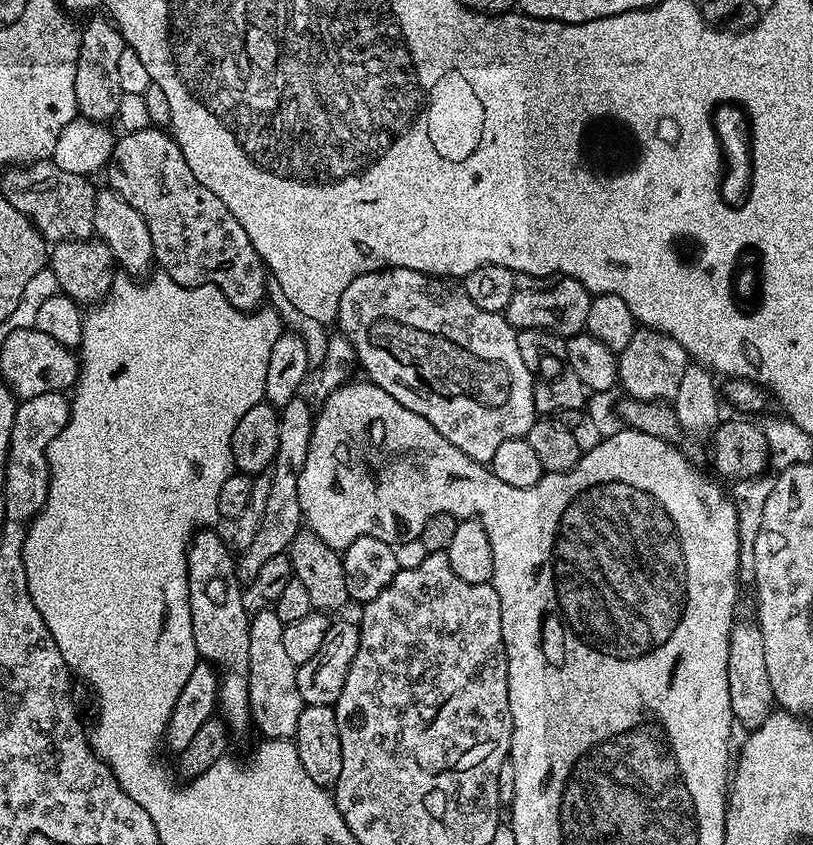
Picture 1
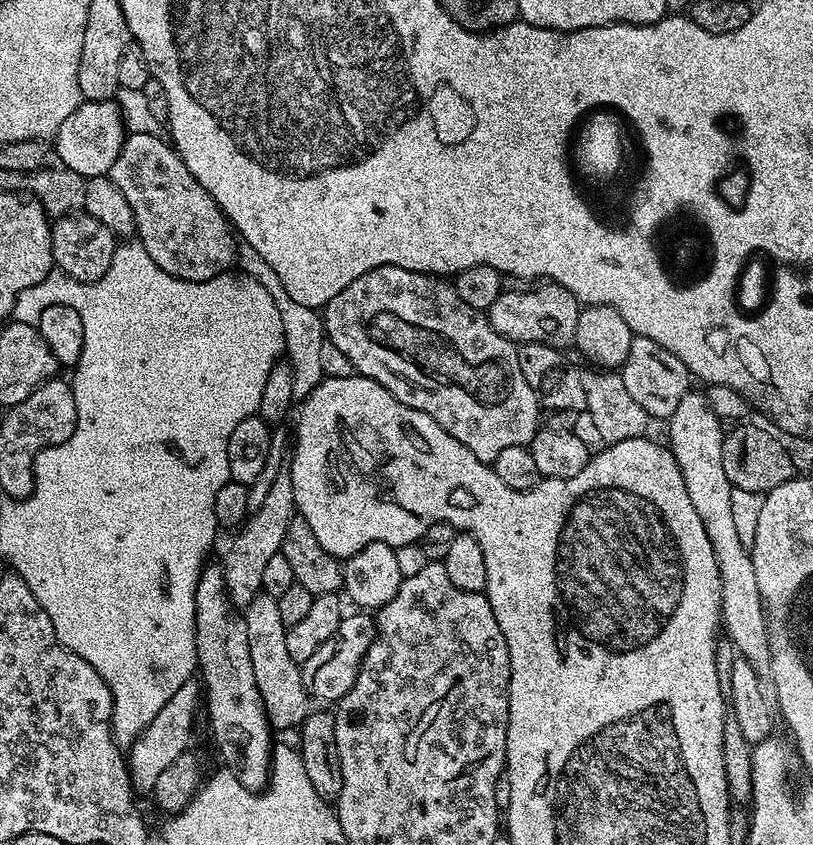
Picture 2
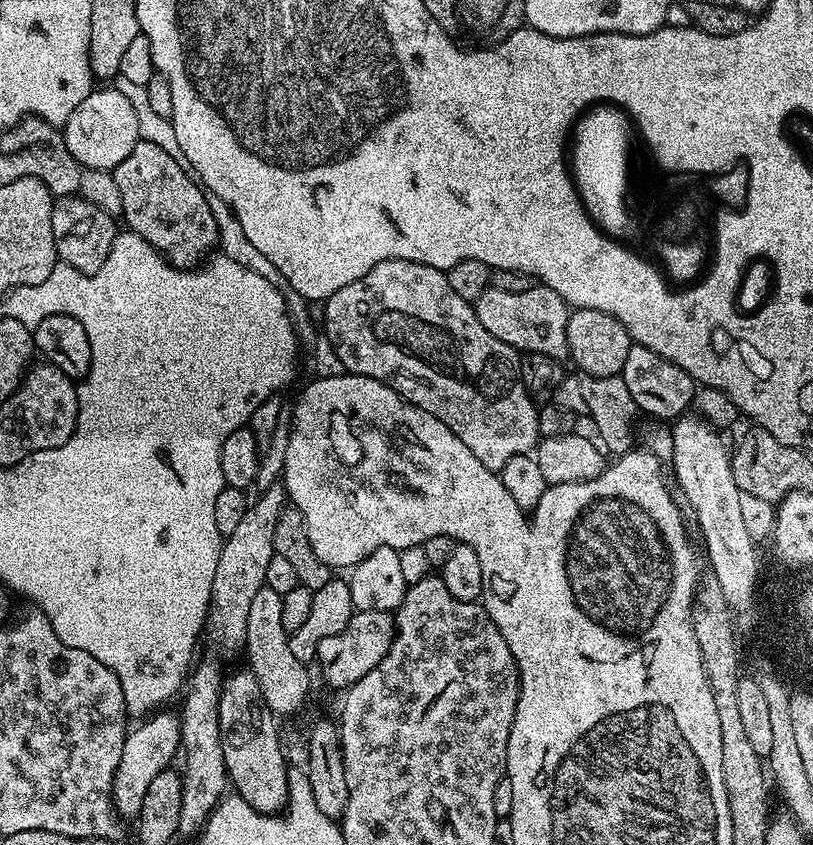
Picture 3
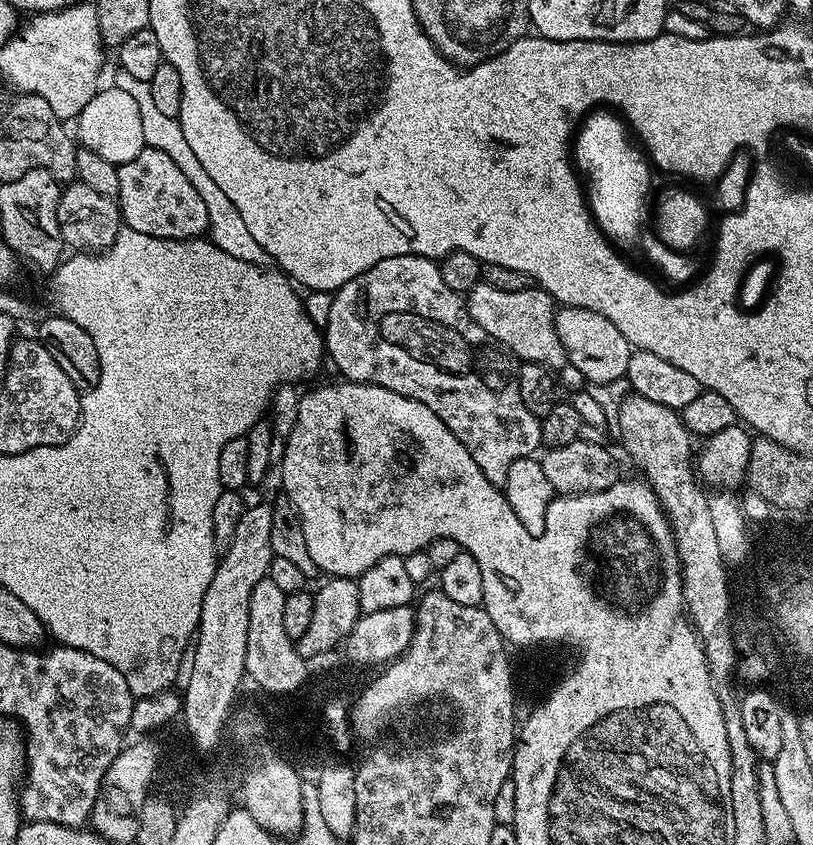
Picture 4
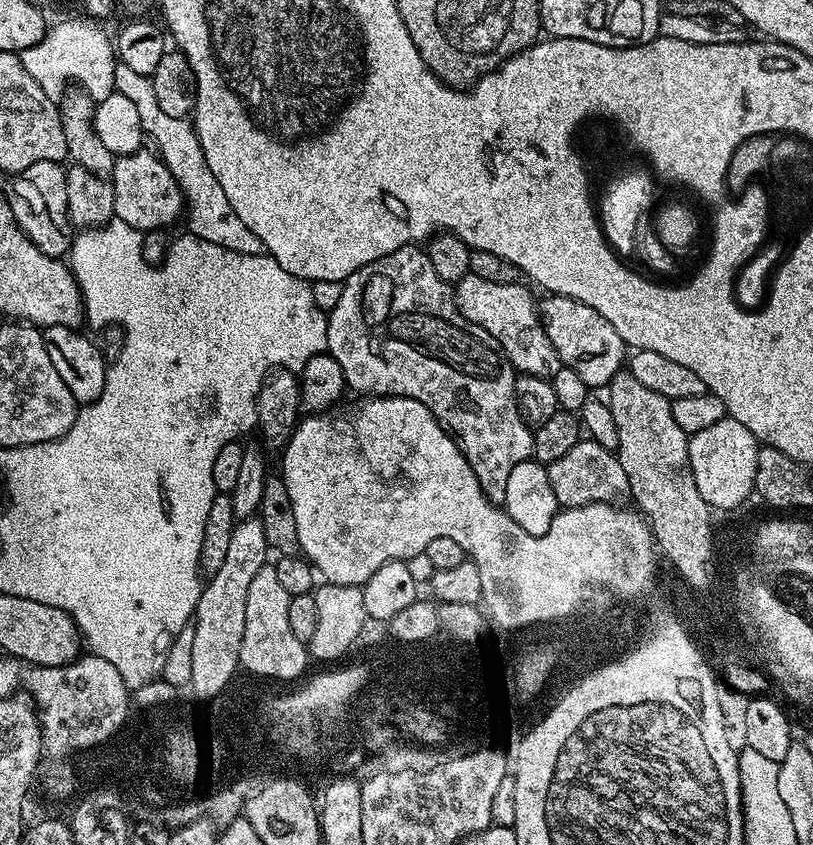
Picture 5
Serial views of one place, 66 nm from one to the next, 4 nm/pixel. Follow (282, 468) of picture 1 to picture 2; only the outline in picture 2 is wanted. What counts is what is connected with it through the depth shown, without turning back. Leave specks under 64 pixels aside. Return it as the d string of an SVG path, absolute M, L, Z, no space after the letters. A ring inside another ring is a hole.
M281 470L278 478L270 485L270 491L262 506L258 506L256 512L251 513L243 526L235 533L232 540L232 549L222 559L224 577L226 578L226 590L228 597L232 599L237 609L247 608L249 602L255 596L261 595L262 573L270 558L280 552L282 538L286 538L286 529L290 522L297 519L298 509L294 502L294 482L287 470Z

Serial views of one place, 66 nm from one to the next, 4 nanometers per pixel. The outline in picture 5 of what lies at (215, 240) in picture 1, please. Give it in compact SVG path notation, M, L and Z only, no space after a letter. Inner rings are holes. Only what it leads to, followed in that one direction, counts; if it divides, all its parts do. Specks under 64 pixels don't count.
M139 150L117 155L110 179L114 186L115 219L126 222L126 226L134 226L142 234L164 230L185 211L185 196L179 182L155 151Z

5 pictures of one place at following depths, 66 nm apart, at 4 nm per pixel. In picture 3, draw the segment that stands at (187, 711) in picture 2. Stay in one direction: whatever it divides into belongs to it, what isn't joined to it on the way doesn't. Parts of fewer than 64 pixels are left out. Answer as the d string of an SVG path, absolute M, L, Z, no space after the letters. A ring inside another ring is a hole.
M157 711L136 729L129 731L124 737L122 746L122 762L118 762L118 770L114 774L112 783L112 804L116 807L116 814L121 818L139 817L142 810L142 798L146 798L146 790L150 787L157 774L165 771L172 759L177 759L181 751L180 746L180 717L175 711Z

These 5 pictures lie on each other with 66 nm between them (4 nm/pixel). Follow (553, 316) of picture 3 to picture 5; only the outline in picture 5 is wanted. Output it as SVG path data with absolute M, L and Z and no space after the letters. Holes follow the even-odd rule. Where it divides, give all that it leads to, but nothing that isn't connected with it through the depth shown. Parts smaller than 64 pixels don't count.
M469 274L460 279L454 291L460 313L470 322L482 326L486 334L499 342L517 373L547 380L558 373L561 368L558 350L554 350L550 338L546 338L546 330L537 311L538 300L532 297L531 287L523 284L500 285Z

